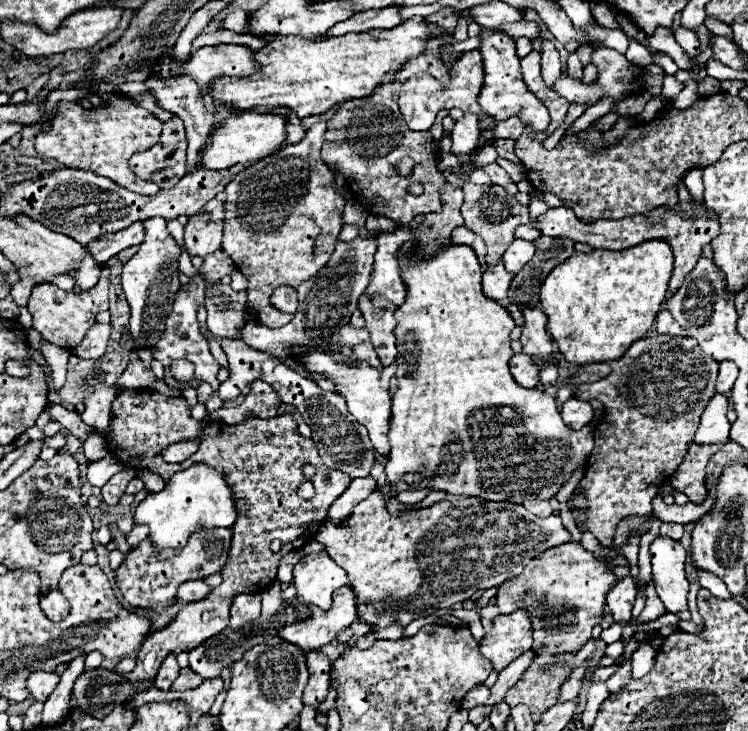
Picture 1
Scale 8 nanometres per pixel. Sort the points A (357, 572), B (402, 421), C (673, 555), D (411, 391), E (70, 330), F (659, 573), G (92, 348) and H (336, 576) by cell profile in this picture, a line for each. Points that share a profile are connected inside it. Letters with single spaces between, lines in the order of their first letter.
A
B D
C F
E
G
H

